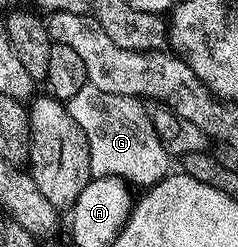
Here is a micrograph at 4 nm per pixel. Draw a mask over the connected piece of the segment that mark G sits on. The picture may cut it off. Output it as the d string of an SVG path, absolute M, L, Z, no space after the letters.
M86 83L74 98L66 101L70 118L82 126L90 146L93 177L121 176L131 185L151 186L169 175L170 157L148 117L148 109L137 97L110 94Z

